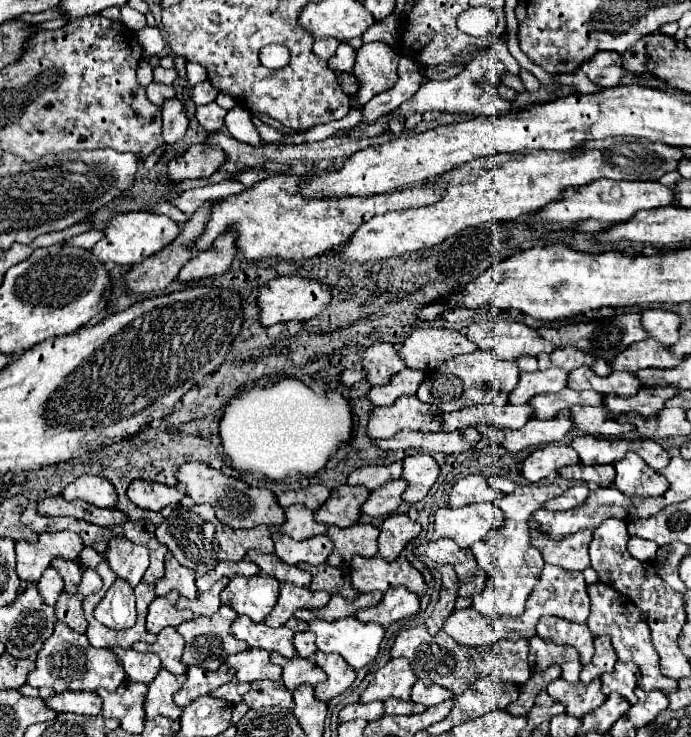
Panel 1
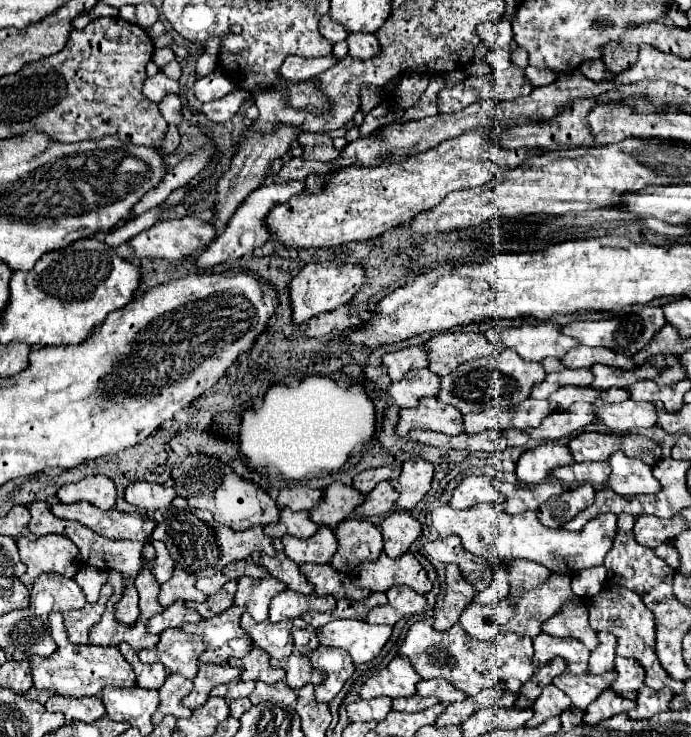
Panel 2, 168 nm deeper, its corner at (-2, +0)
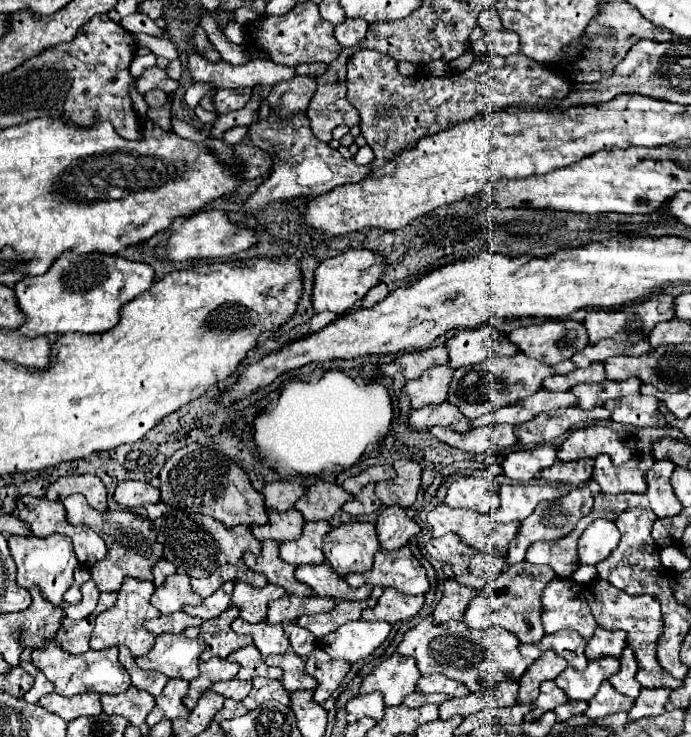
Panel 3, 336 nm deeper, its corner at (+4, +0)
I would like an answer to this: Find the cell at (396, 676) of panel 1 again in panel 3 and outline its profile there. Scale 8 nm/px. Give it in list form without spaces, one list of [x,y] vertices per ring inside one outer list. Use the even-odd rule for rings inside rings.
[[[391,655],[381,665],[377,665],[361,683],[359,693],[379,691],[385,699],[385,705],[401,705],[401,701],[415,691],[419,679],[415,661],[401,655]]]

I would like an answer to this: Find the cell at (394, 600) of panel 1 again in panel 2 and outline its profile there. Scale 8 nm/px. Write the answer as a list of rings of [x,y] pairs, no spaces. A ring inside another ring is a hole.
[[[391,587],[387,591],[387,599],[389,599],[387,605],[375,607],[369,611],[369,615],[367,615],[369,623],[395,625],[403,617],[421,613],[427,605],[427,599],[409,587]]]

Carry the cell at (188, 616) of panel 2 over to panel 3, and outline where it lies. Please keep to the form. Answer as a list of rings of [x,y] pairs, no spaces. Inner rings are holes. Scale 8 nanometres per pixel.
[[[175,611],[171,615],[165,615],[165,617],[161,615],[157,619],[147,621],[145,629],[149,633],[155,633],[155,635],[159,635],[159,633],[181,633],[185,627],[191,627],[191,625],[195,627],[195,625],[201,625],[201,623],[203,621],[199,617],[191,617],[183,611]]]

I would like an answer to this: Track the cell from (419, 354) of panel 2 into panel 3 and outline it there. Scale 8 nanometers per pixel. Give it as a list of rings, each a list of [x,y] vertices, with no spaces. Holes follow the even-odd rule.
[[[429,347],[421,349],[415,353],[403,353],[399,359],[399,365],[403,367],[403,377],[405,381],[419,379],[419,375],[435,365],[445,365],[447,363],[447,349],[445,347]]]

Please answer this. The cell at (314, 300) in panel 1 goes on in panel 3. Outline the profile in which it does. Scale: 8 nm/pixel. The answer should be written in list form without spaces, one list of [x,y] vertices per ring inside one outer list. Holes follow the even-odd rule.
[[[347,251],[343,255],[331,257],[327,261],[323,261],[317,269],[315,269],[315,283],[313,283],[313,295],[311,295],[311,303],[315,313],[321,311],[331,311],[335,315],[343,315],[349,309],[353,309],[363,295],[379,283],[381,273],[383,273],[385,261],[381,255],[375,255],[371,251]]]

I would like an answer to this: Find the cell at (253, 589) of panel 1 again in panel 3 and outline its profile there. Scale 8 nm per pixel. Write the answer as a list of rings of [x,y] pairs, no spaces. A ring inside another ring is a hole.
[[[235,583],[233,589],[233,605],[241,611],[241,617],[249,623],[261,623],[267,617],[269,601],[275,601],[285,595],[285,589],[273,583],[265,587],[251,587],[249,583]]]

